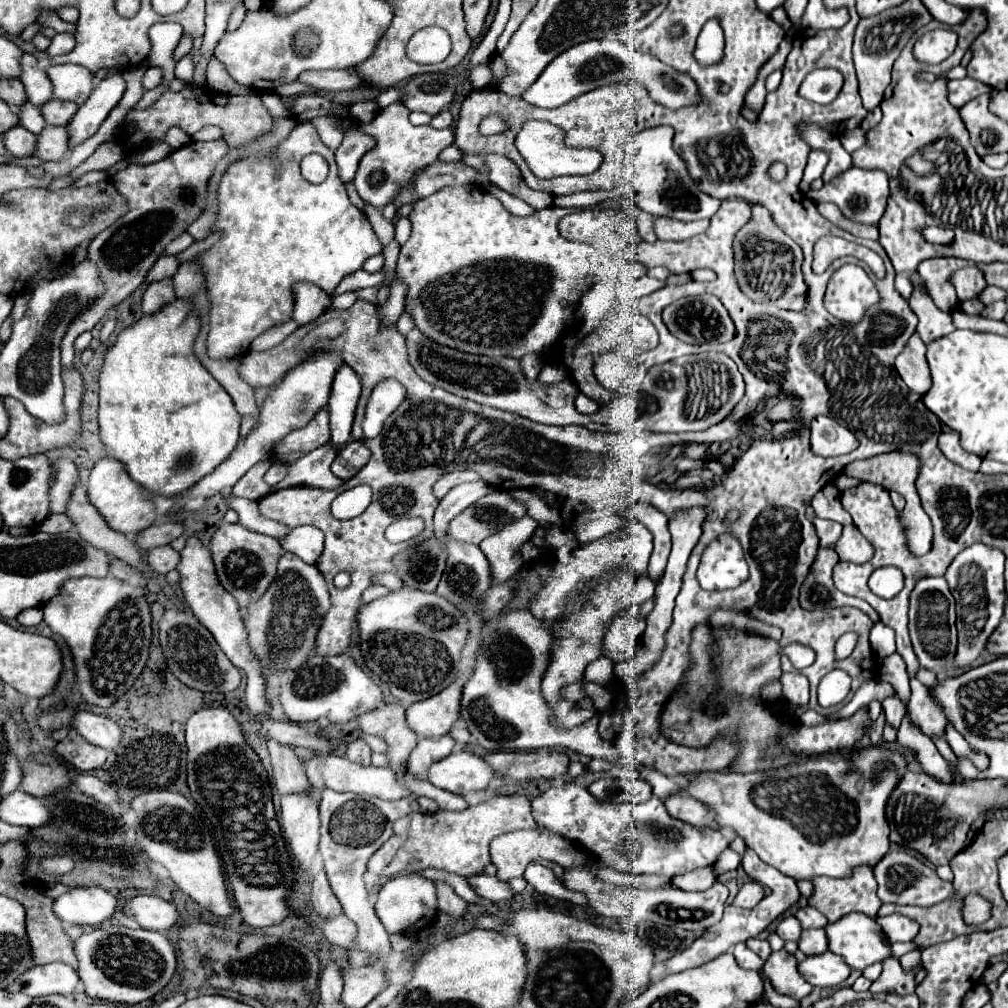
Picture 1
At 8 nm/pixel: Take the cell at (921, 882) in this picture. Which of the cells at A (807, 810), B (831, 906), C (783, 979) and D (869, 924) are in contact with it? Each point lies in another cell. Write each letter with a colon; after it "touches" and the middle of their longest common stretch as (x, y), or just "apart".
A: touches (882, 858)
B: touches (877, 885)
C: apart
D: apart

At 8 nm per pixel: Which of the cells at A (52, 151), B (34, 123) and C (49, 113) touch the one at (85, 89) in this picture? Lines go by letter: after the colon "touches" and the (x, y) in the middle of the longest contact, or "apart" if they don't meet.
A: apart
B: apart
C: touches (67, 100)

